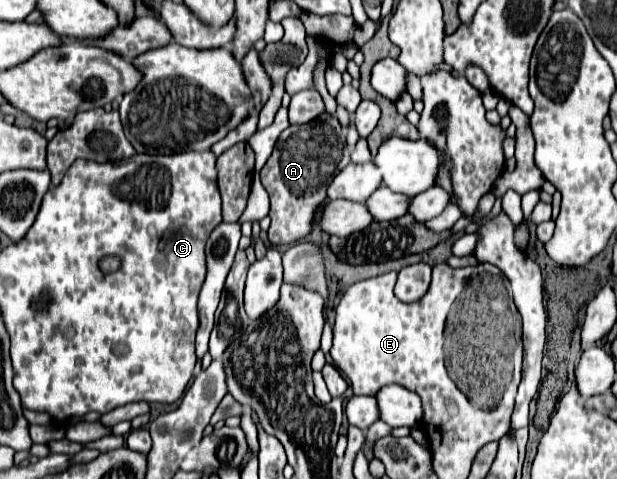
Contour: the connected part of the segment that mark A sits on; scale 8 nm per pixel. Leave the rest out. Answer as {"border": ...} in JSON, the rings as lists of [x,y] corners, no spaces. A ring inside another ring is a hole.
{"border":[[[327,111],[309,125],[289,125],[277,139],[273,157],[261,169],[261,183],[269,193],[271,218],[268,239],[273,245],[289,245],[309,235],[315,211],[327,197],[327,183],[349,165],[349,149],[341,137],[337,117]]]}

